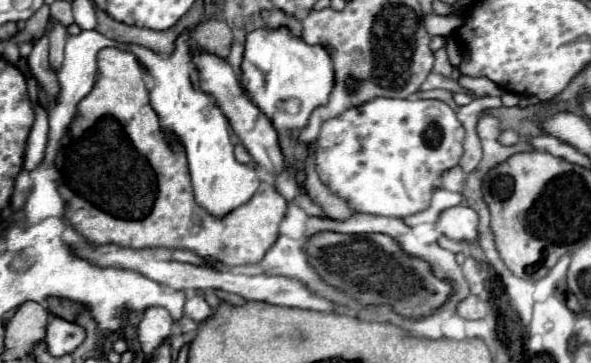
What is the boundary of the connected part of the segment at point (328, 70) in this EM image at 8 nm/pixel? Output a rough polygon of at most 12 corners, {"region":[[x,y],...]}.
{"region":[[286,28],[246,38],[242,80],[274,128],[328,104],[332,58]]}

